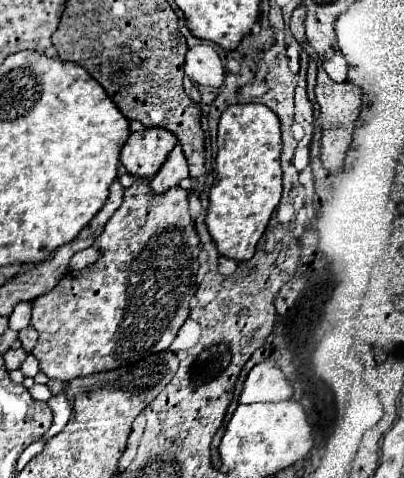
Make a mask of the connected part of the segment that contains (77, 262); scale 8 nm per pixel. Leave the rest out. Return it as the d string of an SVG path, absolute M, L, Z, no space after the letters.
M88 247L88 249L84 249L84 251L80 251L80 253L74 255L74 259L72 259L72 269L84 269L84 267L96 263L98 257L100 257L100 249Z

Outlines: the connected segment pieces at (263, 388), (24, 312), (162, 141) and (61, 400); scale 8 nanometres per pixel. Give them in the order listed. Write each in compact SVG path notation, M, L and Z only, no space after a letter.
M272 361L254 365L240 393L240 403L278 403L286 399L292 399L292 387L284 373Z
M22 303L18 305L12 315L10 315L10 329L14 331L20 331L24 327L30 325L30 311L32 311L32 305L30 303Z
M156 127L132 133L122 147L120 163L126 173L148 179L158 173L176 143L178 141L170 131L162 131Z
M60 393L60 395L56 395L56 397L50 397L48 405L50 405L50 409L54 411L54 423L52 423L52 427L46 431L46 435L42 437L44 441L52 439L54 435L58 435L58 433L64 429L64 425L66 425L68 419L70 419L70 411L72 411L70 405L68 405L68 401L66 401L66 395L64 395L64 393Z

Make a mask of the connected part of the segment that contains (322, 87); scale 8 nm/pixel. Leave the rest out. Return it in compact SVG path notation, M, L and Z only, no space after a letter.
M324 69L318 71L318 81L316 81L316 99L320 103L320 127L322 127L322 139L320 139L320 161L322 165L336 173L342 163L344 163L344 155L350 147L352 141L352 131L354 131L354 123L360 115L360 97L362 97L362 89L358 85L352 85L350 81L344 83L334 83Z

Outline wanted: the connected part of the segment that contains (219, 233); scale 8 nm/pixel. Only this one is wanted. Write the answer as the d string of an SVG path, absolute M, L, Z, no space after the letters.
M238 103L226 107L218 123L216 183L208 191L208 211L204 223L222 257L248 261L280 203L280 121L260 103Z

